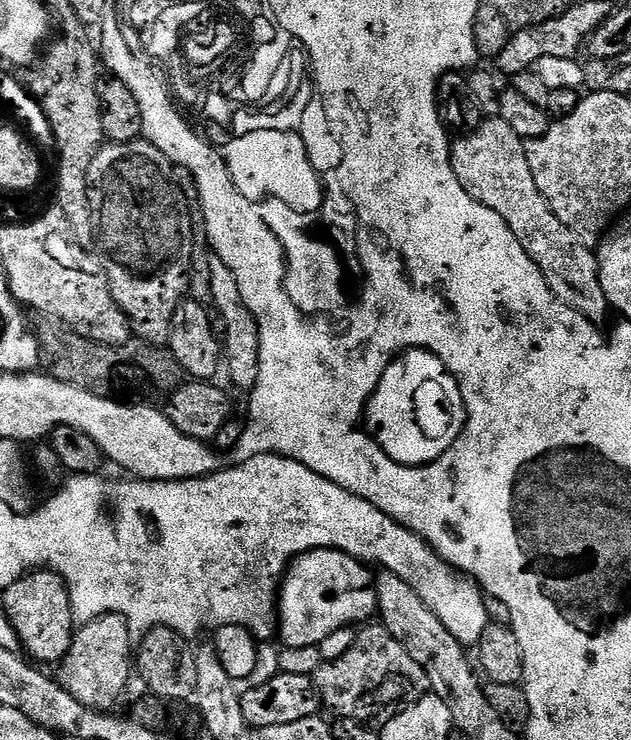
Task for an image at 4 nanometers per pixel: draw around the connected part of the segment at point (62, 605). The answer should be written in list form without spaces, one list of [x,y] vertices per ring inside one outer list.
[[[47,570],[27,572],[22,579],[14,582],[14,586],[3,589],[2,596],[2,607],[18,634],[21,649],[37,665],[59,665],[70,650],[74,635],[72,599],[63,578],[57,572]]]

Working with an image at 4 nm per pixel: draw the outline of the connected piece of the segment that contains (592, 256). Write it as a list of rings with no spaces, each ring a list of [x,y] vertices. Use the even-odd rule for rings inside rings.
[[[499,118],[481,119],[473,132],[457,135],[451,141],[454,174],[458,178],[458,182],[462,182],[466,194],[470,194],[481,204],[494,210],[494,214],[502,214],[506,226],[510,226],[510,230],[514,230],[518,242],[522,242],[526,254],[530,254],[530,258],[536,263],[538,270],[542,270],[554,295],[564,304],[569,304],[576,312],[581,312],[593,324],[603,325],[603,320],[607,318],[608,312],[610,313],[610,305],[602,290],[595,251],[589,245],[582,243],[569,228],[562,226],[562,222],[550,210],[546,198],[542,198],[542,194],[534,182],[534,174],[530,174],[530,162],[526,162],[524,142],[518,134],[514,134],[514,130],[510,130],[510,126],[506,126],[504,120]]]

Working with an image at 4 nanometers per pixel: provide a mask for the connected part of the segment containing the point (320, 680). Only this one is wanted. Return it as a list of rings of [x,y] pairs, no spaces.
[[[372,623],[364,626],[369,628],[361,627],[357,631],[350,650],[341,656],[325,659],[315,672],[316,694],[321,705],[333,712],[333,717],[368,718],[364,716],[382,707],[384,700],[404,700],[400,702],[409,705],[429,695],[432,683],[426,670],[410,658],[406,646],[386,631],[383,624]]]

